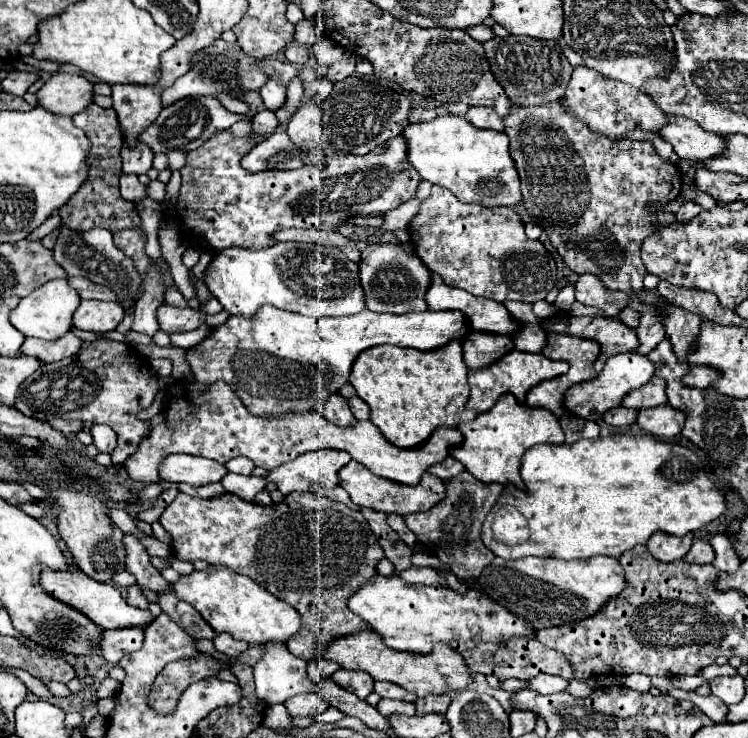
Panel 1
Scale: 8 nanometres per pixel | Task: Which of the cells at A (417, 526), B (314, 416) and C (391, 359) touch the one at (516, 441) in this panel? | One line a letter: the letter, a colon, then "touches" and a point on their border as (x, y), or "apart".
A: touches (483, 481)
B: touches (459, 442)
C: touches (466, 420)

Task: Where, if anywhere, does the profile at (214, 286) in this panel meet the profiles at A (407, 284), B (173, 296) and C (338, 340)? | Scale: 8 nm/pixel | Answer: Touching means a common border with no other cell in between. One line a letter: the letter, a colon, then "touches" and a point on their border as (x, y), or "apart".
A: touches (361, 286)
B: apart
C: touches (294, 312)

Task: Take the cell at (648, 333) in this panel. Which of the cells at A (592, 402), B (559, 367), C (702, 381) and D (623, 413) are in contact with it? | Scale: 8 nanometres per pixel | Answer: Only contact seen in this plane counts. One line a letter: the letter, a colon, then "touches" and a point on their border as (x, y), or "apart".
A: touches (639, 353)
B: apart
C: apart
D: apart

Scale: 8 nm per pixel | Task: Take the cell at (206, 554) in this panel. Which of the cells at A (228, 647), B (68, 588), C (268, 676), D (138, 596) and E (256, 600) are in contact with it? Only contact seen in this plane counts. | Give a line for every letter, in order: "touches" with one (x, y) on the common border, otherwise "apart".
A: apart
B: apart
C: touches (293, 653)
D: apart
E: touches (268, 592)

